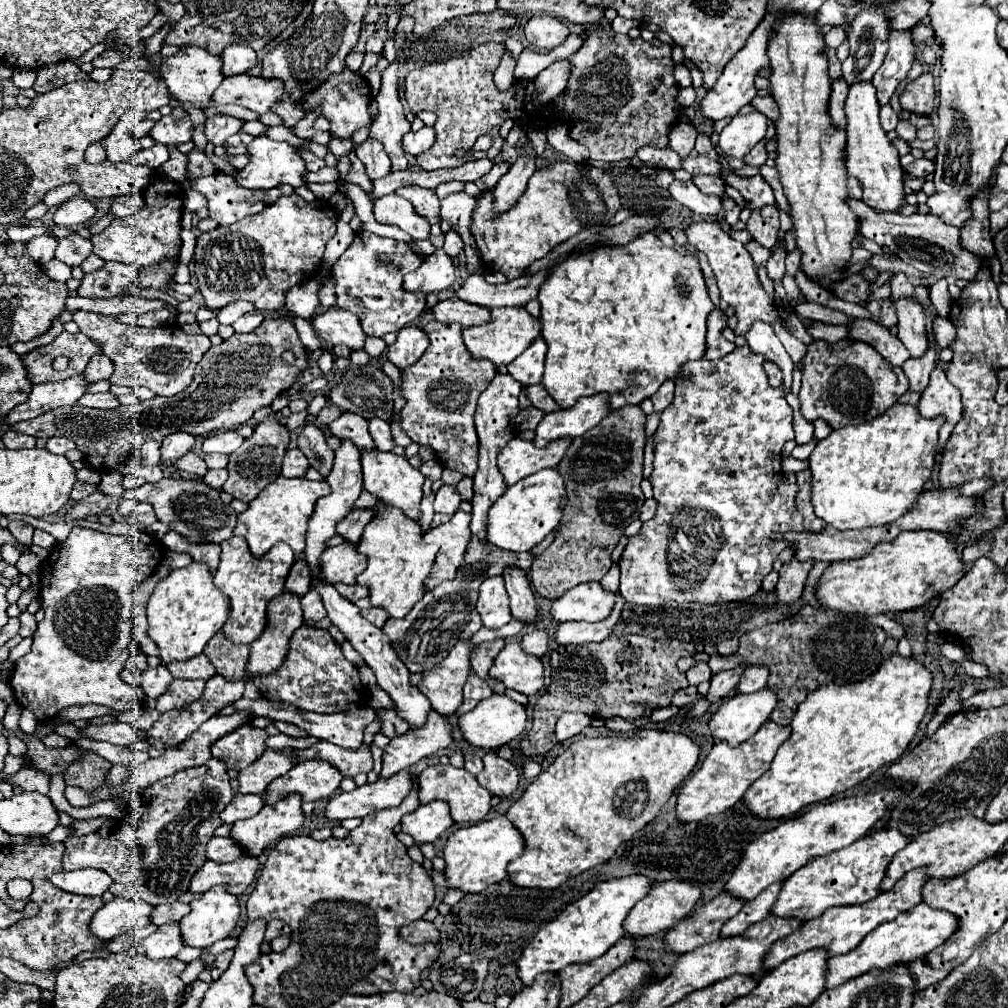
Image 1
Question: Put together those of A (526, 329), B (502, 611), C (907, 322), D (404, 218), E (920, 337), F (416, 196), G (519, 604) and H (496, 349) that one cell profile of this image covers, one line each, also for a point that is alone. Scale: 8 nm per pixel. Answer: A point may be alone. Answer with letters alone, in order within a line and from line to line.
A H
B
C E
D
F
G

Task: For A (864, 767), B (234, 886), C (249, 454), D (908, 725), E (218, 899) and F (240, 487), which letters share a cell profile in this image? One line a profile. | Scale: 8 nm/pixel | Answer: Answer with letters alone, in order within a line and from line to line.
A D
B
C F
E

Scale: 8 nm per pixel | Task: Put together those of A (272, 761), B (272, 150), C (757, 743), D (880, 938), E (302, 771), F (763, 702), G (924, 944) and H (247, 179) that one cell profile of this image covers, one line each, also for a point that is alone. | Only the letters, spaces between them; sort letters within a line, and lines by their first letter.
A
B H
C
D G
E
F

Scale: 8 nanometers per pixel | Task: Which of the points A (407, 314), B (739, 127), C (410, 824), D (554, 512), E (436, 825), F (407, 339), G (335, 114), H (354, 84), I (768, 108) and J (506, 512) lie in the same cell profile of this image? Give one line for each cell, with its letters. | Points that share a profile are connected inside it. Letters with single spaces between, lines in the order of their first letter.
A
B
C E
D J
F
G H
I

